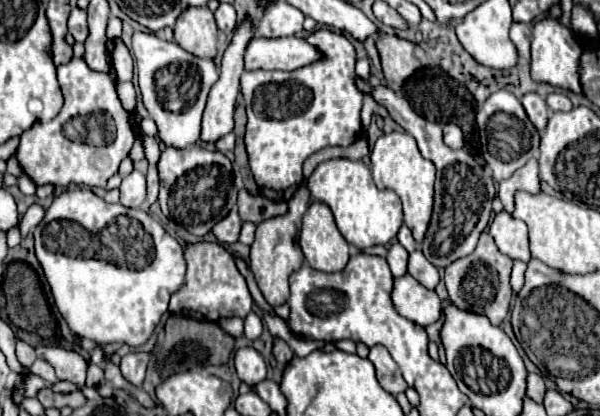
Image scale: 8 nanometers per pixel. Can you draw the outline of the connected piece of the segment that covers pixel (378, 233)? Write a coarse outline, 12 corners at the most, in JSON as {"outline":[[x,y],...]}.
{"outline":[[325,161],[307,185],[357,249],[387,245],[401,199],[363,161]]}

